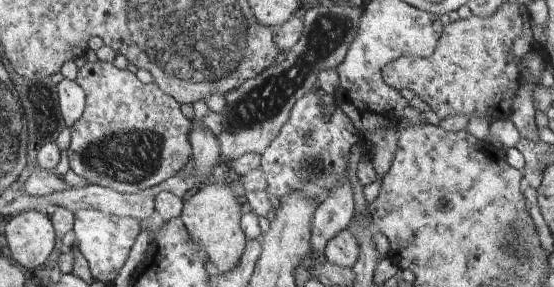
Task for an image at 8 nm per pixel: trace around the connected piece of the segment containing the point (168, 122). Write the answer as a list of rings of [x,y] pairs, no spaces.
[[[96,60],[78,68],[74,80],[84,92],[83,114],[67,133],[66,145],[69,169],[83,177],[87,184],[96,184],[123,193],[135,194],[151,188],[174,175],[191,157],[188,133],[191,120],[180,112],[180,103],[152,83],[142,84],[128,70],[119,70],[113,63]]]

